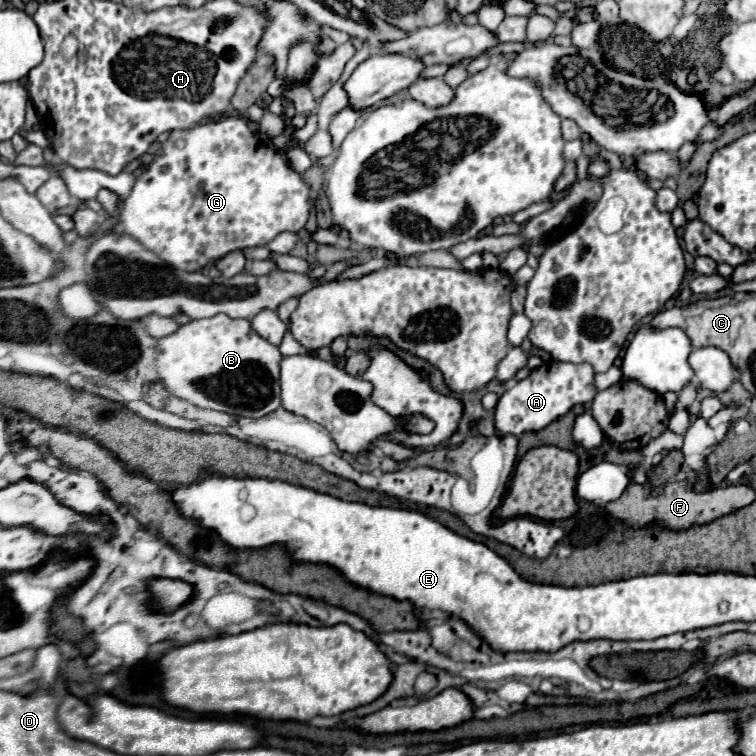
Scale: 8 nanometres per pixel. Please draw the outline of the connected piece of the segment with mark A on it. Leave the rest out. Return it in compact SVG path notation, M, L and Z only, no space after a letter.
M544 362L540 368L532 370L528 378L520 380L514 388L504 392L504 396L496 404L496 430L498 434L514 434L536 432L564 416L572 406L592 402L596 396L594 388L594 368L590 364L564 364L564 362Z

